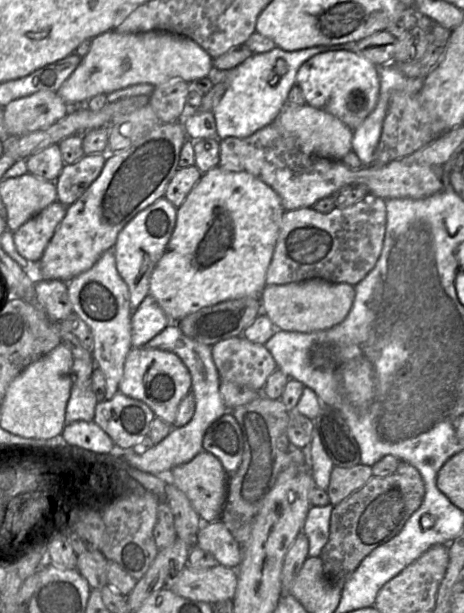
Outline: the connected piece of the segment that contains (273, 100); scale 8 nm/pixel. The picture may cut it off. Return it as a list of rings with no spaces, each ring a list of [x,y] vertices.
[[[355,43],[320,45],[295,51],[285,51],[277,46],[264,53],[252,54],[235,68],[217,70],[212,67],[207,78],[215,85],[223,79],[231,79],[219,103],[212,110],[216,122],[216,138],[246,138],[269,125],[278,116],[291,88],[296,84],[299,67],[311,57],[330,51],[354,51]]]

